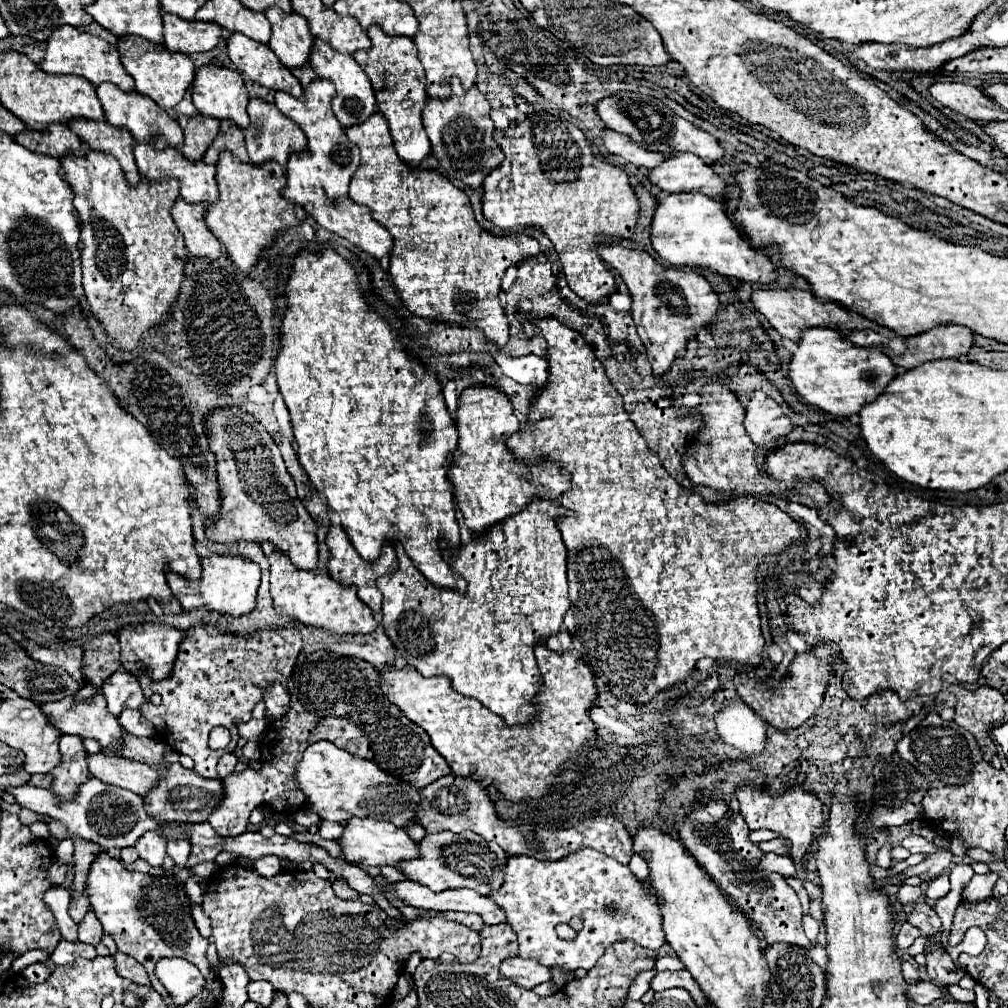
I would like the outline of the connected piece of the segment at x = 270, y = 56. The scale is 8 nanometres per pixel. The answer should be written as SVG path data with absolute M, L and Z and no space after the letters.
M235 32L227 40L227 54L237 70L247 74L253 82L269 90L281 90L295 98L301 98L303 88L299 80L279 62L279 58L267 44L255 42L245 34Z

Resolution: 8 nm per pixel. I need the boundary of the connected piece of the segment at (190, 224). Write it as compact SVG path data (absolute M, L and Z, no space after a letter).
M179 198L171 210L171 216L179 232L185 236L189 256L217 260L223 254L219 240L213 238L213 234L205 224L203 204L187 204L183 198Z

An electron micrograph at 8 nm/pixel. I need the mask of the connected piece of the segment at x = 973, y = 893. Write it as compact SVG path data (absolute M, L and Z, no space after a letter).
M989 872L989 874L985 874L985 876L975 874L975 876L971 878L971 882L963 888L961 900L963 900L963 902L983 902L983 900L991 898L991 896L993 896L993 886L995 886L997 878L999 878L999 876L997 876L995 872Z

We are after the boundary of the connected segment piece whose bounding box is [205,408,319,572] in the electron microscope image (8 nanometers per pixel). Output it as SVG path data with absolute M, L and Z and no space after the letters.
M223 408L215 410L207 416L205 422L211 450L217 458L217 478L223 494L223 506L221 514L215 522L207 522L205 536L211 542L221 544L235 544L235 542L271 542L279 552L287 554L291 564L299 570L317 570L319 562L319 546L317 546L317 524L301 504L295 492L295 484L291 482L289 472L285 470L281 452L273 438L267 434L267 430L247 412L239 412L237 408Z

